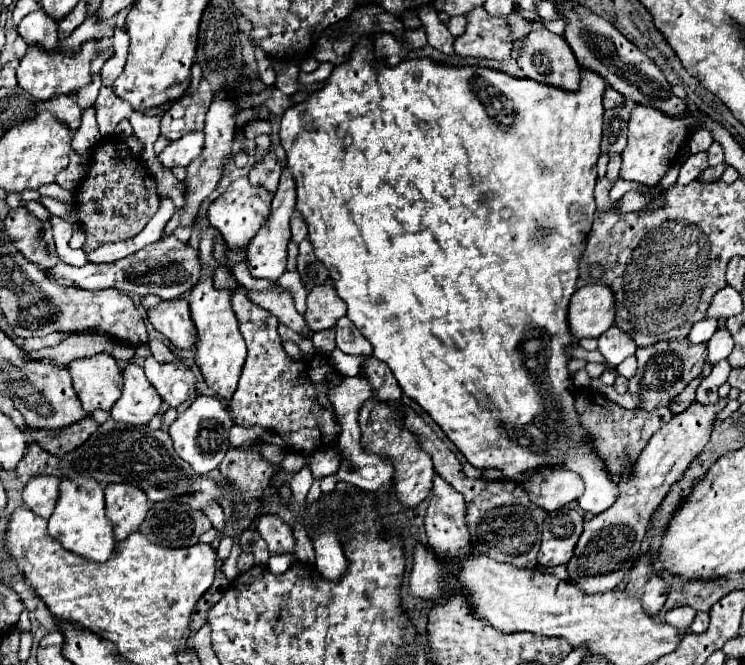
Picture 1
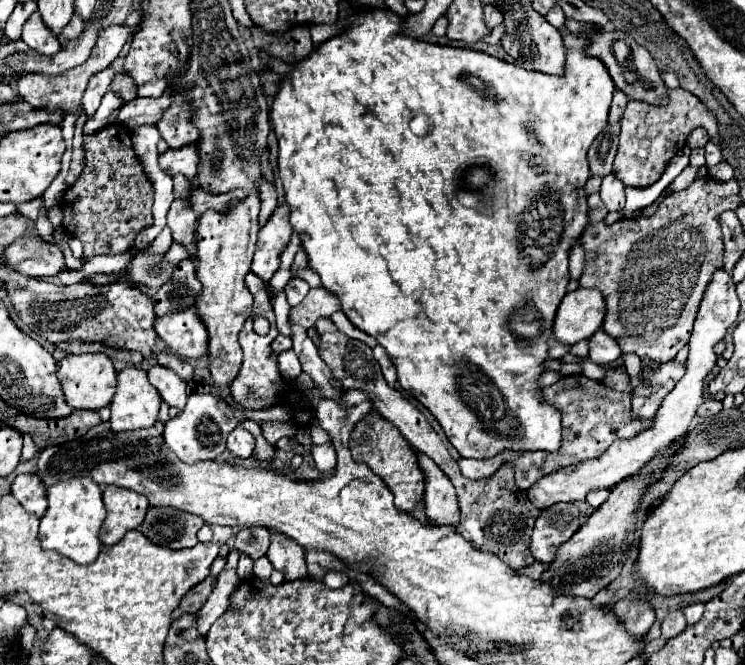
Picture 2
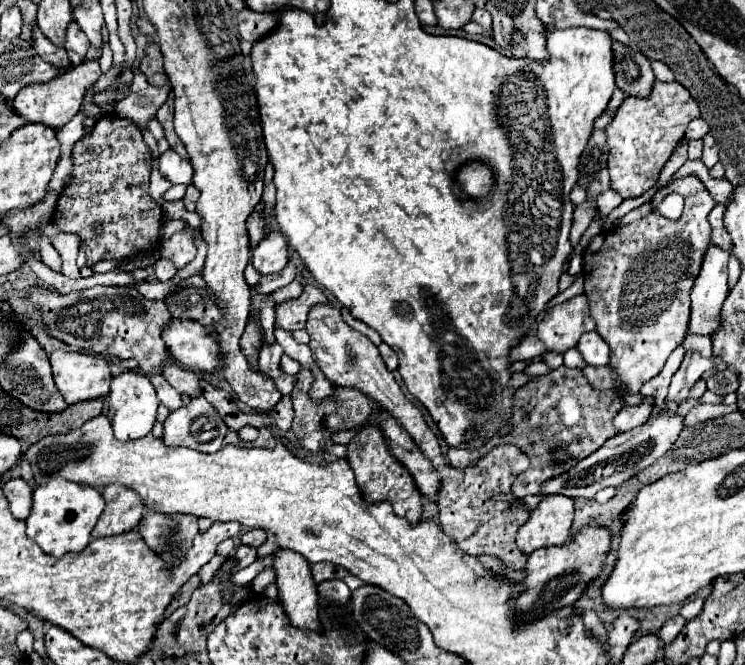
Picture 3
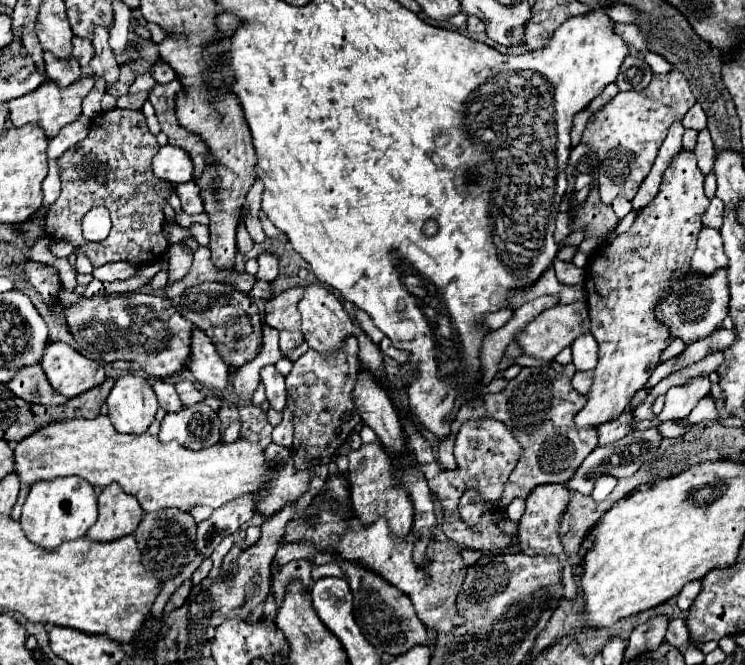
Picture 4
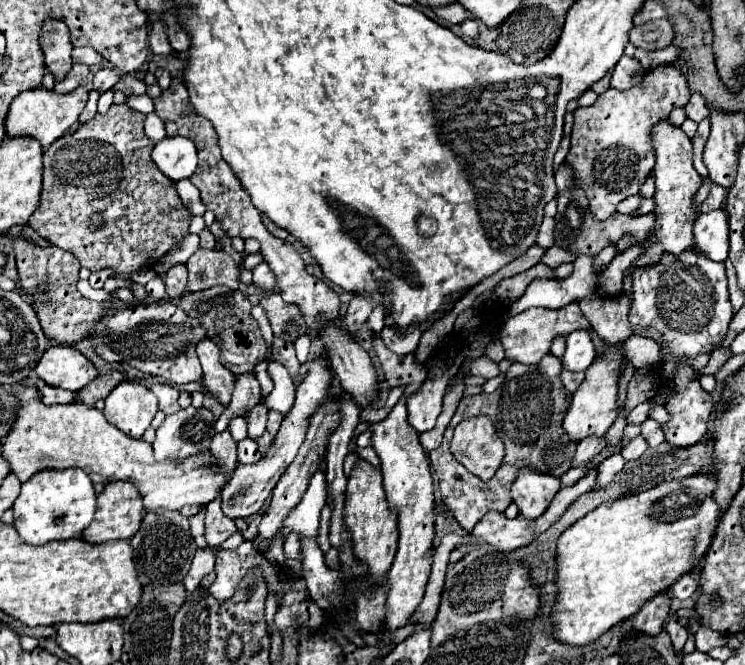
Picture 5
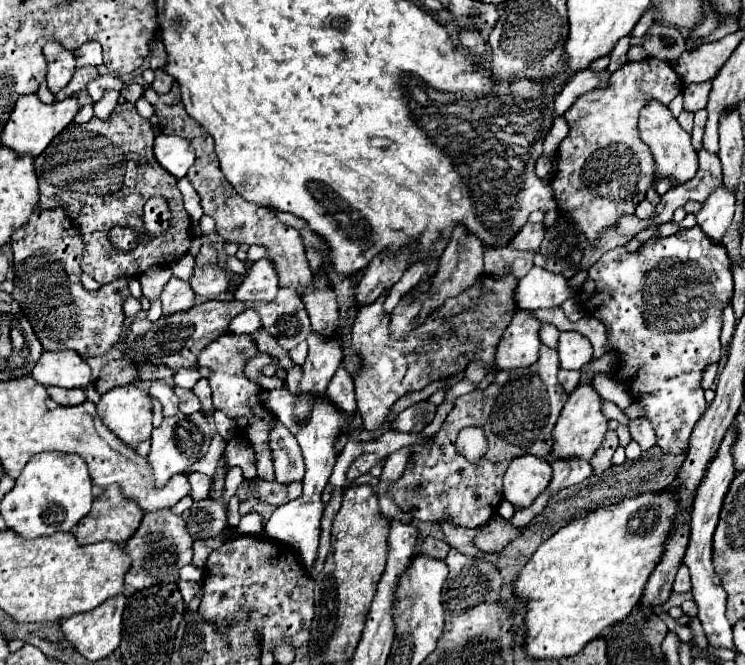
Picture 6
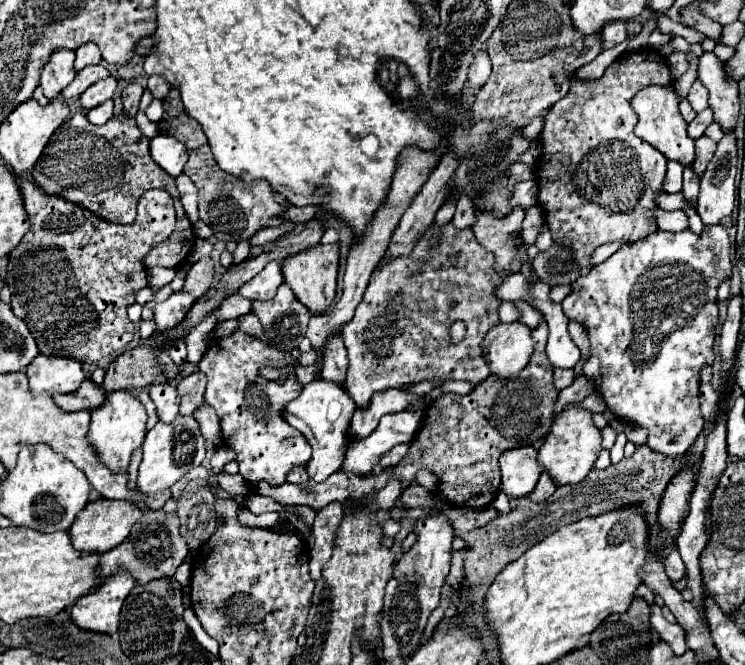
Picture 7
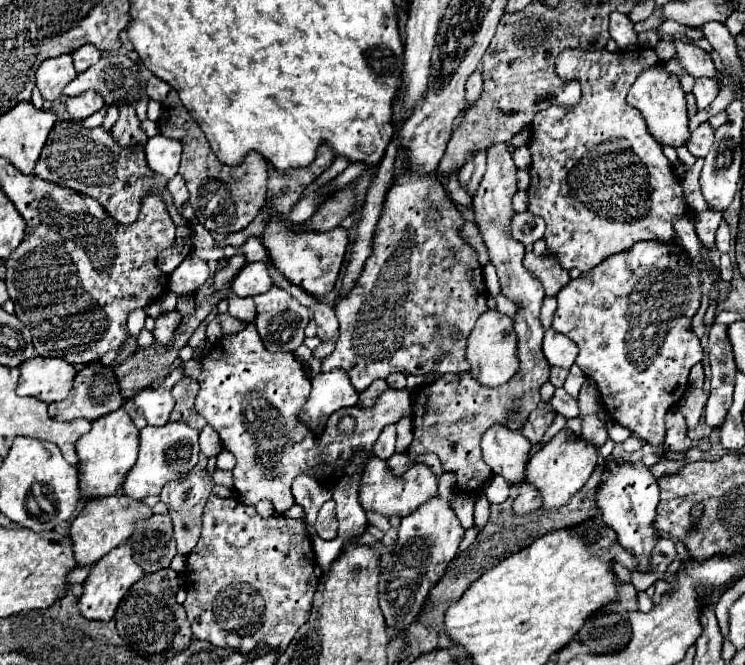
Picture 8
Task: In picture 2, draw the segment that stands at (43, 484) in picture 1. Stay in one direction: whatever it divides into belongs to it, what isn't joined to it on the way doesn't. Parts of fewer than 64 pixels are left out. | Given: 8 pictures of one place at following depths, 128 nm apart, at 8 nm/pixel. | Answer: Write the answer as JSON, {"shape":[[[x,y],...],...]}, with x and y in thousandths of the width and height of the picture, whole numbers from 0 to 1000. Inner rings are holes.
{"shape":[[[27,713],[21,716],[19,728],[16,728],[16,743],[21,746],[21,752],[43,773],[48,776],[59,776],[62,764],[64,764],[64,752],[62,752],[62,731],[56,731],[54,716],[48,713]]]}

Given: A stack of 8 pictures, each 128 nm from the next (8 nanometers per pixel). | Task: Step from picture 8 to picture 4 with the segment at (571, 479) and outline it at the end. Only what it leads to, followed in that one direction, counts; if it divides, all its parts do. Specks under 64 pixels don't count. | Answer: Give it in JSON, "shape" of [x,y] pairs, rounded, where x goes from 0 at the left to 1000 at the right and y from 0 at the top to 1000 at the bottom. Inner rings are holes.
{"shape":[[[915,226],[897,250],[881,298],[856,319],[851,337],[843,349],[830,352],[821,364],[805,367],[787,394],[784,403],[784,436],[789,451],[795,505],[805,520],[805,541],[797,553],[797,577],[789,589],[789,605],[781,620],[773,623],[770,635],[781,641],[803,641],[827,629],[843,608],[846,598],[862,586],[875,565],[878,553],[886,547],[886,535],[905,508],[894,487],[881,475],[881,457],[891,451],[899,436],[899,418],[915,418],[926,409],[926,388],[934,376],[934,361],[942,346],[942,322],[948,319],[953,301],[945,292],[945,262],[934,250],[932,229]]]}

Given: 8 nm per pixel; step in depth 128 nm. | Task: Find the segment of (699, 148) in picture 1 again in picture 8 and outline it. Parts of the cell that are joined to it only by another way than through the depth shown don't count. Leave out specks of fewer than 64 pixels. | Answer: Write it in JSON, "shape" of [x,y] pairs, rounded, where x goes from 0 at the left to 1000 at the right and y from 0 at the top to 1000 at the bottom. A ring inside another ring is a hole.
{"shape":[[[937,117],[934,126],[932,126],[932,135],[929,141],[934,144],[934,159],[942,165],[948,162],[964,141],[964,129],[958,126],[958,120],[950,120],[950,117]]]}

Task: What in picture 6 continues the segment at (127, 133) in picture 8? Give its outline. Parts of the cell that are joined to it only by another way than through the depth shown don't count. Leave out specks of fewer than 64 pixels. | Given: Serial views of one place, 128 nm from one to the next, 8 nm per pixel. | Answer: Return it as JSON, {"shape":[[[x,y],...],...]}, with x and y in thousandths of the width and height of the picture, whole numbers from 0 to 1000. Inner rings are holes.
{"shape":[[[172,126],[172,129],[166,129],[166,132],[161,135],[161,141],[164,141],[174,156],[183,156],[183,150],[191,144],[191,138],[193,138],[193,132],[191,132],[188,126]]]}

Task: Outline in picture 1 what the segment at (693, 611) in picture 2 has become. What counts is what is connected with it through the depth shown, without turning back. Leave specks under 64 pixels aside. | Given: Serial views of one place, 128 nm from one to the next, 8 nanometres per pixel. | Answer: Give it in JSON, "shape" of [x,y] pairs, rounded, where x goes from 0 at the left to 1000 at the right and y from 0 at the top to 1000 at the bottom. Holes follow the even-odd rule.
{"shape":[[[937,920],[934,929],[932,929],[932,938],[923,944],[923,950],[934,950],[934,953],[942,953],[953,938],[953,926],[948,920]]]}

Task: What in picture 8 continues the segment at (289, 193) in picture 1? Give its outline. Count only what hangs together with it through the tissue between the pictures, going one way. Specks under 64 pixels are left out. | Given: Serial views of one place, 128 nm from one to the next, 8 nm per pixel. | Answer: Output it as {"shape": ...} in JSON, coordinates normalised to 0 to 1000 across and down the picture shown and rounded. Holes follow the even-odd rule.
{"shape":[[[333,394],[311,421],[311,439],[319,445],[344,445],[354,442],[365,433],[365,415],[360,409],[357,394]]]}

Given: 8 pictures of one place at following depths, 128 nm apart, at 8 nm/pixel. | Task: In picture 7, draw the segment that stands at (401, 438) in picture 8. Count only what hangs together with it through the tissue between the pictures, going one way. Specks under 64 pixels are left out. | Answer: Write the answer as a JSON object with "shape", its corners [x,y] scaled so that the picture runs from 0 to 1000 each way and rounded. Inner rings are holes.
{"shape":[[[540,668],[540,671],[529,671],[515,689],[510,689],[510,701],[513,704],[523,704],[523,701],[529,701],[529,698],[534,698],[540,689],[542,689],[542,683],[548,680],[548,668]]]}

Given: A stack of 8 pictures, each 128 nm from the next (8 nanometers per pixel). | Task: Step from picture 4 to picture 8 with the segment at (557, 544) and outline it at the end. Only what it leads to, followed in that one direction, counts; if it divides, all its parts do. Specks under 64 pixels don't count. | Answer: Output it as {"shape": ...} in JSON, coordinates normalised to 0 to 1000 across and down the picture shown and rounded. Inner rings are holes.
{"shape":[[[660,641],[647,656],[647,680],[663,713],[674,716],[685,731],[706,722],[706,698],[714,668],[698,653],[677,641]]]}

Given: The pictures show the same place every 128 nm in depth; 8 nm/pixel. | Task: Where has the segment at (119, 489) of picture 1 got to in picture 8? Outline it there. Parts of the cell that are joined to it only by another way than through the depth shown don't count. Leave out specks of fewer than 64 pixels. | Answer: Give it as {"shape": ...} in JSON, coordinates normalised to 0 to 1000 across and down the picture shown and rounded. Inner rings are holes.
{"shape":[[[140,746],[129,752],[118,752],[107,773],[99,779],[94,794],[94,809],[99,815],[99,836],[107,851],[126,851],[134,839],[140,839],[148,827],[161,821],[180,800],[183,782],[196,782],[204,776],[204,764],[193,755],[172,749],[172,746]]]}

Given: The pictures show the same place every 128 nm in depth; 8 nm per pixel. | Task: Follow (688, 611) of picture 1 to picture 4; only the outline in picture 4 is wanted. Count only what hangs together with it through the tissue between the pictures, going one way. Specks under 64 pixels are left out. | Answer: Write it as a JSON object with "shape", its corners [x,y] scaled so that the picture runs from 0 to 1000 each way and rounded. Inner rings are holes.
{"shape":[[[907,929],[907,932],[897,935],[894,965],[907,971],[907,974],[918,974],[923,968],[923,947],[921,947],[921,935],[915,929]]]}

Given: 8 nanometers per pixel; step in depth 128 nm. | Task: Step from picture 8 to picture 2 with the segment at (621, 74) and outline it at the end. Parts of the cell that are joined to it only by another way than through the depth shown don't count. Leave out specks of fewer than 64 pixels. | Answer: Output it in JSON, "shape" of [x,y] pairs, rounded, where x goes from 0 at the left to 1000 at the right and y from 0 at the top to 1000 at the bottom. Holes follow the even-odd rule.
{"shape":[[[915,132],[899,135],[899,153],[894,159],[872,159],[856,150],[846,150],[835,174],[832,223],[824,241],[824,265],[840,280],[867,283],[878,277],[889,265],[899,238],[918,220],[926,198],[937,189],[945,189],[953,202],[953,211],[966,217],[961,174],[953,171],[953,165],[932,141]]]}

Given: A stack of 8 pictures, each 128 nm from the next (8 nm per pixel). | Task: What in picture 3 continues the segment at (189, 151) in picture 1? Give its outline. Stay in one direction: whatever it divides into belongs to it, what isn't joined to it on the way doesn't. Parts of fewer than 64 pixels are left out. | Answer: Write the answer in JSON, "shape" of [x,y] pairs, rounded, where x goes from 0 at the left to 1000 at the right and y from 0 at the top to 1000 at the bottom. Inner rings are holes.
{"shape":[[[223,226],[220,232],[215,232],[212,238],[215,244],[215,262],[231,274],[231,277],[258,277],[258,262],[260,262],[260,253],[252,241],[242,238],[234,226]]]}

